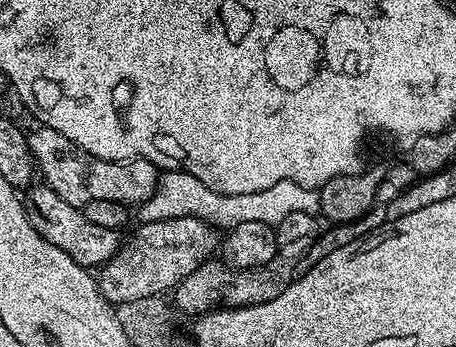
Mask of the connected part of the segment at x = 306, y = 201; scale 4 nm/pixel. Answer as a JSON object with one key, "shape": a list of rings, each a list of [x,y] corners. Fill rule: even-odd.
{"shape":[[[167,171],[160,179],[152,198],[139,205],[139,221],[171,220],[178,217],[198,217],[206,223],[222,230],[236,227],[240,222],[264,222],[277,226],[288,218],[288,214],[319,215],[318,193],[313,188],[305,188],[291,180],[276,182],[268,190],[256,190],[249,194],[220,194],[205,186],[204,182],[187,172]]]}

